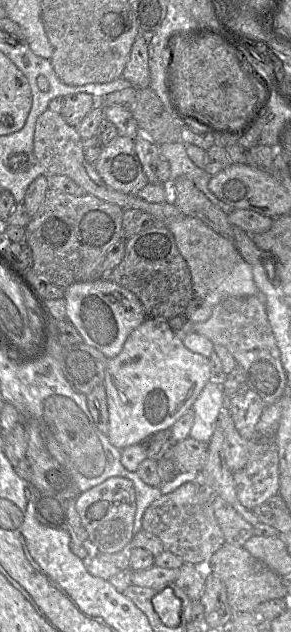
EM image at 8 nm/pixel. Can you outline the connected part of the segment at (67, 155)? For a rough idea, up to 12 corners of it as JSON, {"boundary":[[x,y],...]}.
{"boundary":[[47,109],[35,125],[33,153],[47,174],[86,193],[168,223],[183,212],[106,185],[84,156],[83,139]]}

